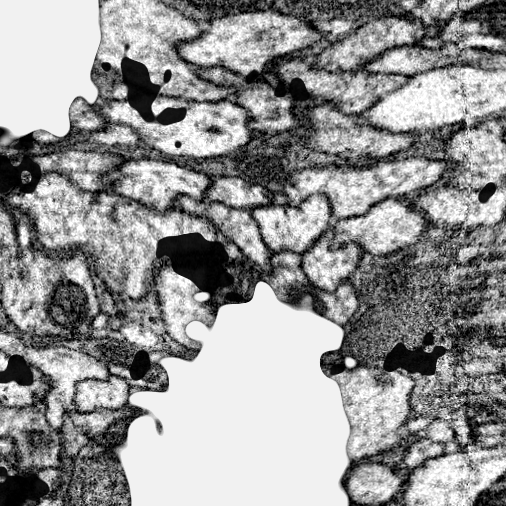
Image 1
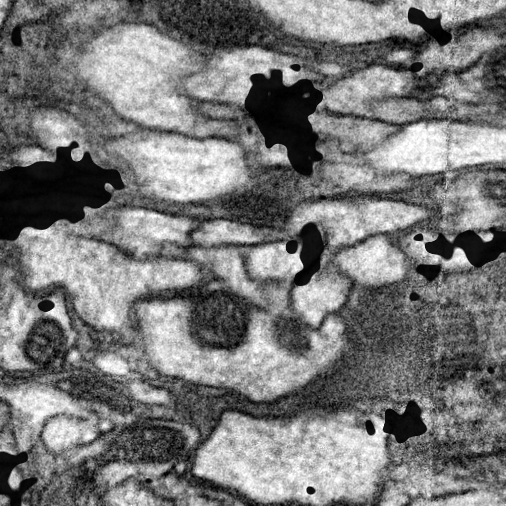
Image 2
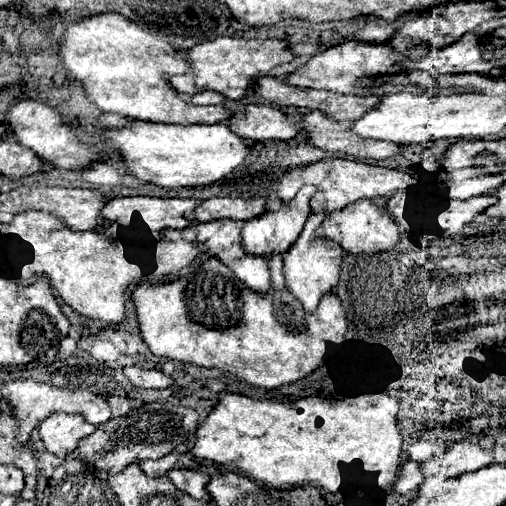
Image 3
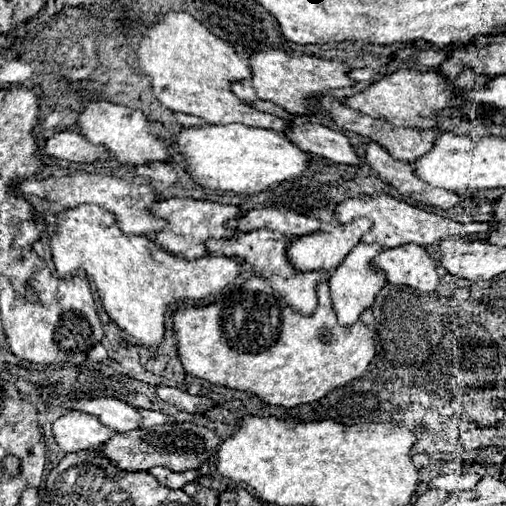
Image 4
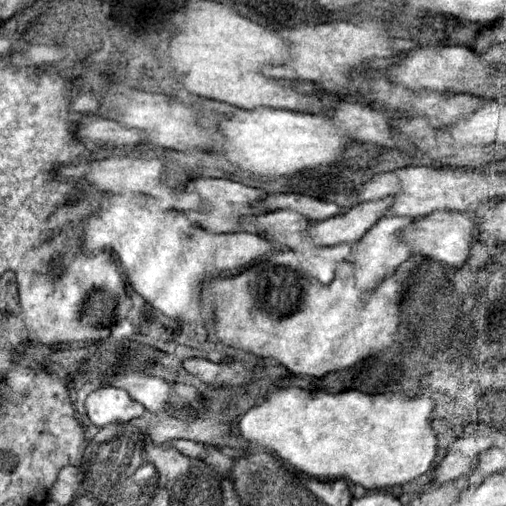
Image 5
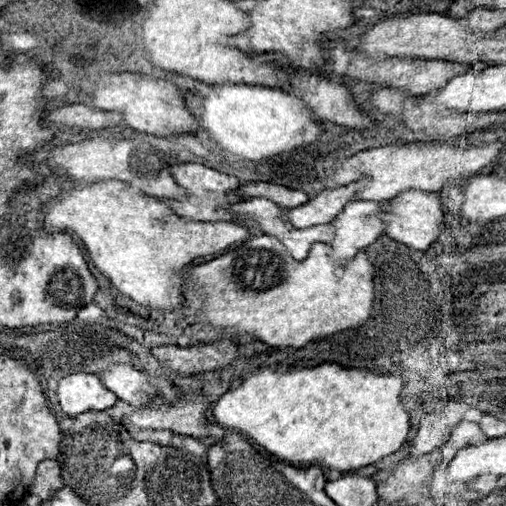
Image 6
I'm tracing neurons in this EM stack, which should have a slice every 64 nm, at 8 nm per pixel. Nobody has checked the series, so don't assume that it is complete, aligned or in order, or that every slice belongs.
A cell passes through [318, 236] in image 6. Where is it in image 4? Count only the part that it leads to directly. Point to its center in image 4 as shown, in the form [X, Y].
[267, 252]

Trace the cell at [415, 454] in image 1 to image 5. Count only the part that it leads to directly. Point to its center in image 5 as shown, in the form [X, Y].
[454, 466]

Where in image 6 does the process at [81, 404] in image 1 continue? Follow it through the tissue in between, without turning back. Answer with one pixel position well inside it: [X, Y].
[77, 394]

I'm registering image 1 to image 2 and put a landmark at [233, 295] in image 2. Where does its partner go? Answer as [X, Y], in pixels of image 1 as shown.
[253, 262]

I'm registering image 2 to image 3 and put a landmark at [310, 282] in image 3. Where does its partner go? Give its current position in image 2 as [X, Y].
[318, 302]

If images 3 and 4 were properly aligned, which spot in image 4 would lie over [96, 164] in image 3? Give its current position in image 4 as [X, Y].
[145, 158]

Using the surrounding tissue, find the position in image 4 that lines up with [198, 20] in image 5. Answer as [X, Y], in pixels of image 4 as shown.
[177, 33]

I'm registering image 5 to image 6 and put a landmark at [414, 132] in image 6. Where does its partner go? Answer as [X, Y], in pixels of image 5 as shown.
[447, 156]

